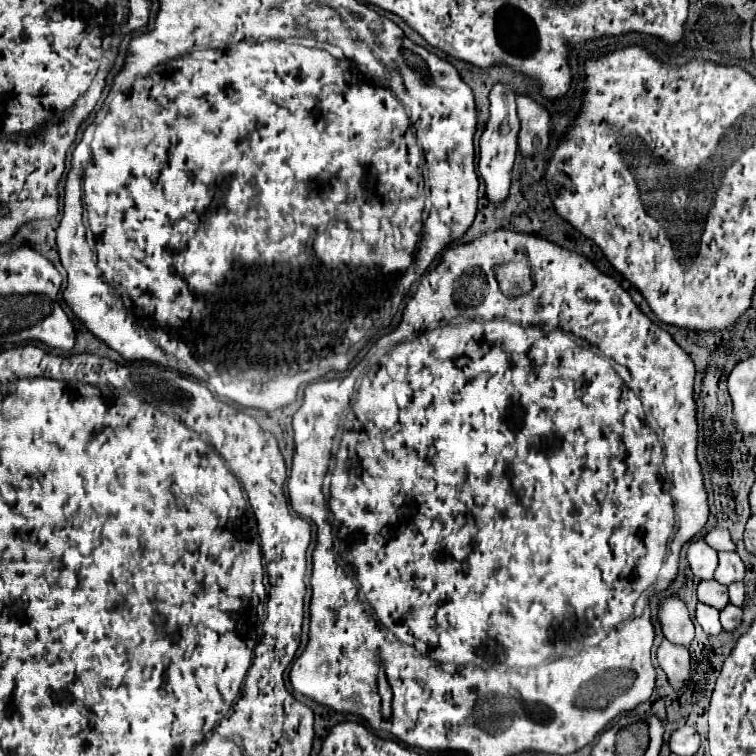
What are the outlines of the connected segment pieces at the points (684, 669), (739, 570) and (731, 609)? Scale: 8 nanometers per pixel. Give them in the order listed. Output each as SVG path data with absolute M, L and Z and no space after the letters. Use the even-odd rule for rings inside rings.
M664 640L662 646L658 648L658 662L660 662L662 670L666 672L670 686L674 690L682 690L692 674L690 652L682 646L676 646L676 644L670 644L668 640Z
M720 552L720 564L716 568L714 578L728 586L732 582L742 582L744 580L744 562L740 560L740 556L736 552Z
M728 604L728 606L720 612L720 622L722 622L722 626L724 626L726 632L736 630L736 628L740 626L740 622L742 622L742 608Z

